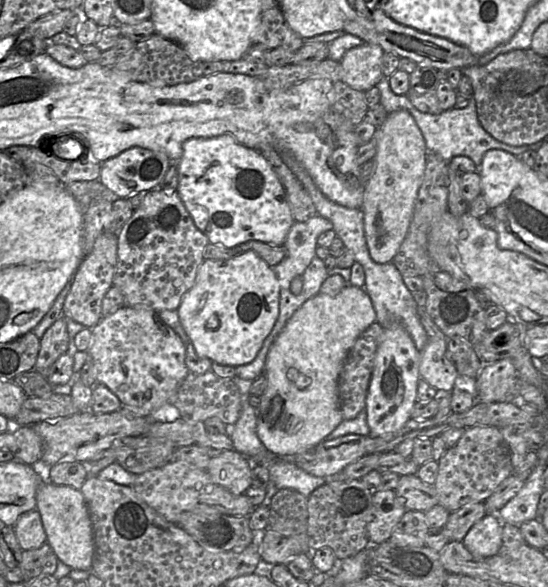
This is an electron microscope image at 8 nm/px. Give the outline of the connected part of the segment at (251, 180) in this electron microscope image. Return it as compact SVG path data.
M224 134L212 138L189 138L183 143L183 153L178 162L175 163L178 169L179 182L177 193L193 219L195 226L206 235L209 243L221 245L227 248L234 248L248 241L260 241L271 245L283 245L290 228L294 223L290 205L283 185L272 166L260 151L248 148L239 143L233 136Z

